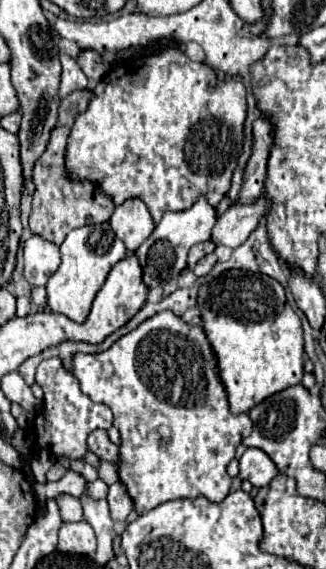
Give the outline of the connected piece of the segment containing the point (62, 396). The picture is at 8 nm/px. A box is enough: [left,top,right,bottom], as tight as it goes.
[27,358,113,460]

